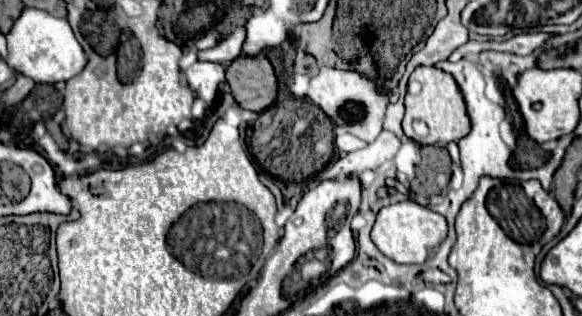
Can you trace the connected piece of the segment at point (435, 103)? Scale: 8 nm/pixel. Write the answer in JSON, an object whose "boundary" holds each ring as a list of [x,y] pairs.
{"boundary":[[[420,66],[410,74],[404,106],[406,106],[406,114],[402,120],[404,134],[420,144],[444,146],[448,142],[460,140],[462,136],[466,136],[470,132],[470,120],[466,114],[466,106],[464,106],[460,88],[454,82],[454,78],[440,68]]]}

